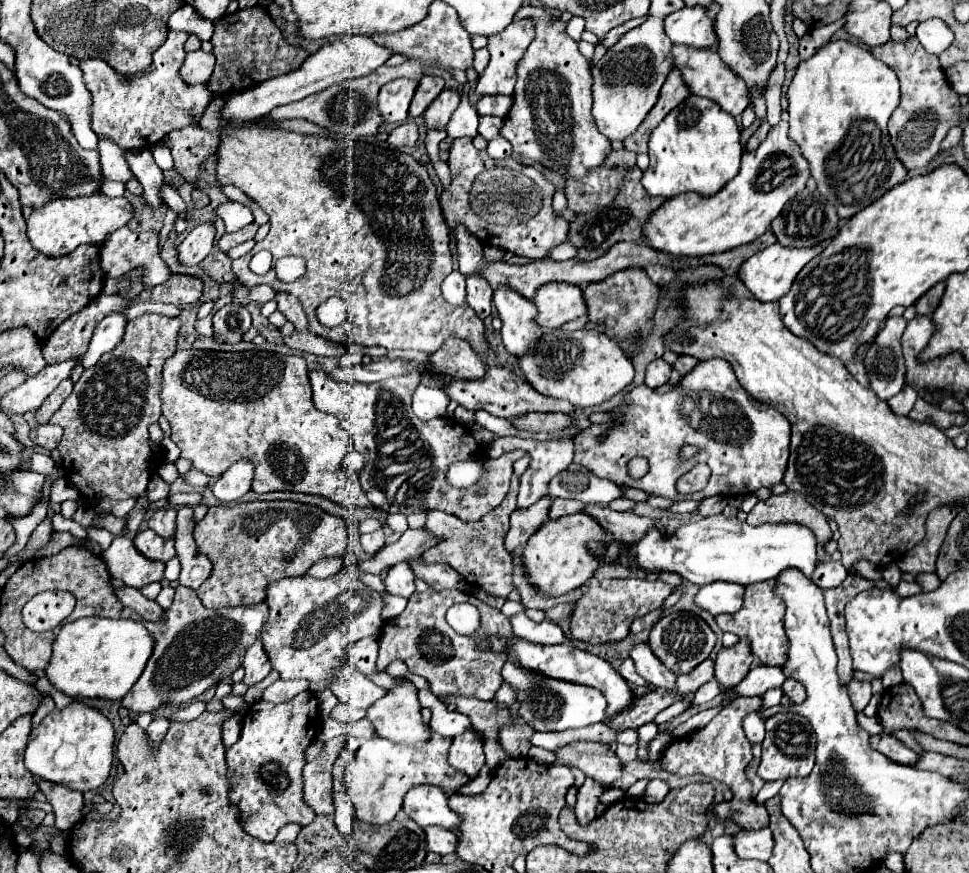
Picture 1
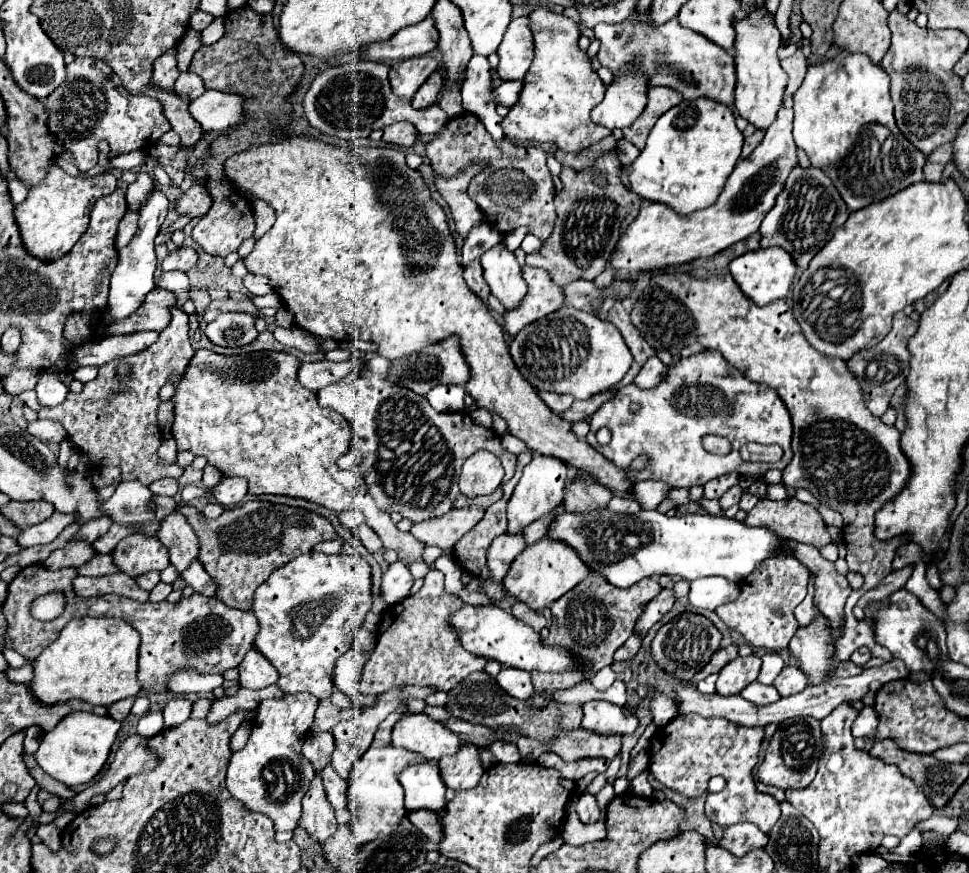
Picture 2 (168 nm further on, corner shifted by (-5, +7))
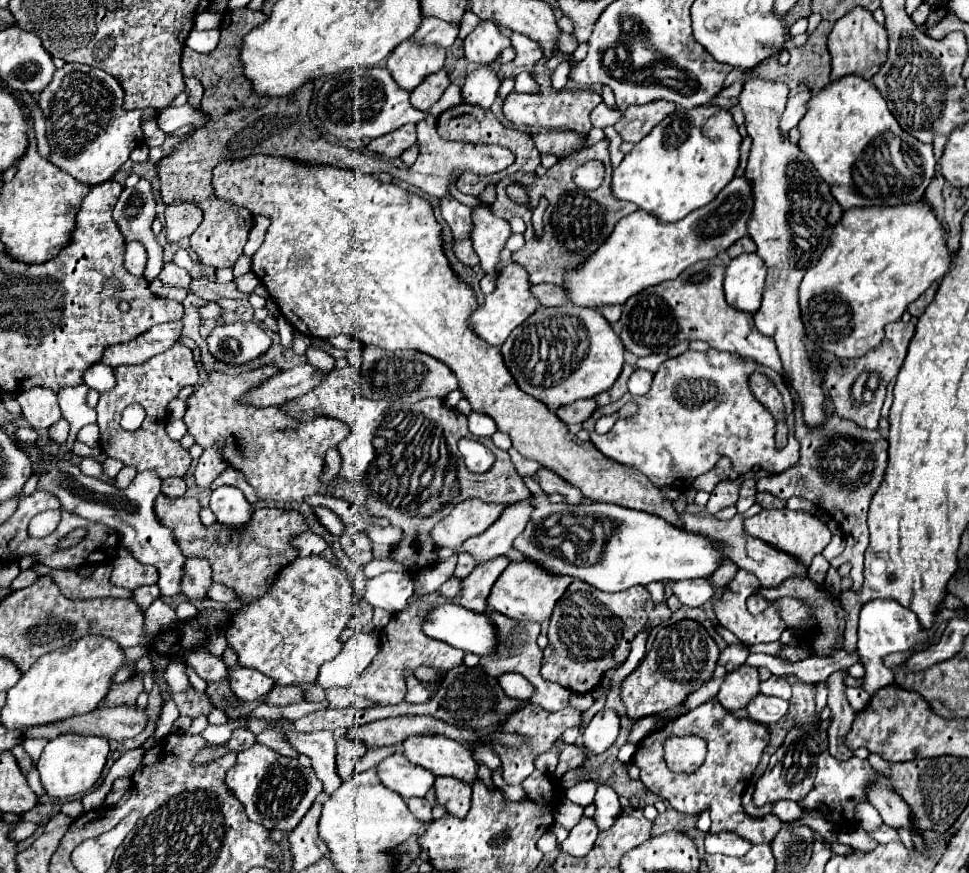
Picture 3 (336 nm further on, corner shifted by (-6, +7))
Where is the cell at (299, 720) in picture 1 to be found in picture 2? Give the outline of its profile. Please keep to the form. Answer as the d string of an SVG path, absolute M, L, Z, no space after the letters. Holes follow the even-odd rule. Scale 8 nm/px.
M309 693L285 695L285 699L265 699L259 703L253 729L243 751L231 755L227 769L227 789L247 811L267 815L275 831L293 831L301 819L301 799L315 775L313 765L301 755L301 745L309 735L319 699Z

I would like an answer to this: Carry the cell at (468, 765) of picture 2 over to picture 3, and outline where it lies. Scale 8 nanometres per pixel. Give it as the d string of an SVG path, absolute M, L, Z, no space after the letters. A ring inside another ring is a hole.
M436 777L434 783L436 801L446 809L446 813L462 819L470 811L470 791L472 787L452 779L452 777Z

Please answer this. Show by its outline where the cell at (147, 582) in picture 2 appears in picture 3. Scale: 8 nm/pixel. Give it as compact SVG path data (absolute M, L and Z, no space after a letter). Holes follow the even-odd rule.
M144 585L144 587L138 587L134 591L134 597L132 599L138 603L140 611L146 611L146 607L150 607L150 603L154 599L158 599L158 597L160 597L160 591L158 591L156 585Z

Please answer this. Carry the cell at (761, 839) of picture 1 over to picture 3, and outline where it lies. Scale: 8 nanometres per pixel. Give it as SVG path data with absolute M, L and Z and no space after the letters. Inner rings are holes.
M716 833L716 835L706 835L706 853L724 853L732 857L742 857L750 851L752 843L744 841L736 833Z

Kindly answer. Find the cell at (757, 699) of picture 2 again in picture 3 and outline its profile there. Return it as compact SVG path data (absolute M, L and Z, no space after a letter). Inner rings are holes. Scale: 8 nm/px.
M756 695L750 701L750 705L746 707L746 711L752 721L758 721L764 725L774 725L788 711L788 701L782 701L778 697Z

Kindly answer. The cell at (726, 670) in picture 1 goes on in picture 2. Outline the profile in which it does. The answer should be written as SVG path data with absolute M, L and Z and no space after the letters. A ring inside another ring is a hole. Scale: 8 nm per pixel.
M755 653L733 659L733 663L727 663L719 671L717 693L721 693L721 695L741 693L749 683L753 683L757 679L759 667L761 667L761 659Z

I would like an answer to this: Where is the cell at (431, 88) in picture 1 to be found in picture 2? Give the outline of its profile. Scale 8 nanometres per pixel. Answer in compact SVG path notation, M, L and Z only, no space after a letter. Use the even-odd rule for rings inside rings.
M437 71L431 73L429 79L421 85L421 89L415 93L415 97L413 97L413 101L411 101L413 109L425 109L425 107L433 105L433 103L437 101L437 95L439 95L441 87L443 87L443 77L441 77L441 73L437 73Z

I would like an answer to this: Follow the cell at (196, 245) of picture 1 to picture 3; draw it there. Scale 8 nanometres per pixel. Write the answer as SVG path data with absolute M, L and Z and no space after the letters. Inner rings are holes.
M166 263L162 273L158 275L158 279L166 287L188 287L190 285L190 275L182 267L178 267L174 263Z

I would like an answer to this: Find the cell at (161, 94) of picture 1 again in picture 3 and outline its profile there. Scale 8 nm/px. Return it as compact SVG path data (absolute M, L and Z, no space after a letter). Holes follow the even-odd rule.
M66 63L62 69L56 69L54 79L46 87L46 91L42 91L38 97L38 105L46 117L46 139L50 143L48 161L56 165L60 171L72 175L74 179L86 185L110 181L114 173L120 169L120 165L130 157L130 151L142 145L144 133L140 129L140 117L144 113L150 113L150 109L124 111L122 99L124 99L124 91L120 83L112 75L96 67L88 67L80 63Z

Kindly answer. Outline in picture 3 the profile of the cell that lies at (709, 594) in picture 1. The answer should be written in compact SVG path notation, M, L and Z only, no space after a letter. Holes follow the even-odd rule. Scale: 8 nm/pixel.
M690 579L690 581L676 581L672 585L672 593L678 597L682 605L700 607L712 601L712 585L706 579Z

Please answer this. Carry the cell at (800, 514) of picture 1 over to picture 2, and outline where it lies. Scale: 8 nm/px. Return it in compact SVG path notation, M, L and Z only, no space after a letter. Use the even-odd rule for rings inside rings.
M789 497L789 499L783 499L783 501L769 501L769 499L761 499L749 513L747 513L747 519L745 519L747 525L751 527L769 527L773 529L777 535L781 535L783 539L789 539L789 541L799 541L799 543L809 543L817 549L821 549L823 545L831 543L831 535L827 531L827 523L823 521L821 513L809 505L809 503L801 503L797 497Z

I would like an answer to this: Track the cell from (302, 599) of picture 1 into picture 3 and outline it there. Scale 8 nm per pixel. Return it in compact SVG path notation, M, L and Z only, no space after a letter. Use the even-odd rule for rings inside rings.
M320 555L304 557L304 559L298 557L294 563L286 565L280 571L278 581L266 591L264 597L242 607L240 615L232 619L226 631L226 641L232 647L232 651L236 651L238 663L242 667L254 667L262 671L264 675L272 677L280 687L316 683L318 667L324 661L334 659L334 655L338 655L338 651L342 649L338 635L346 629L346 623L352 615L360 617L360 609L348 575L340 571L336 565L330 565Z

